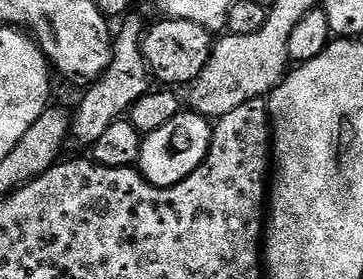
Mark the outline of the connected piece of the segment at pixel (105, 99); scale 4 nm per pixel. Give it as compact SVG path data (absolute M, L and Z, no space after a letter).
M139 17L129 18L120 29L117 29L113 37L109 67L99 80L92 81L86 86L87 94L80 99L79 110L73 113L70 131L70 136L74 140L76 137L84 147L94 145L108 127L113 127L115 121L126 118L130 114L133 103L137 103L137 99L152 92L153 78L143 58L144 32L145 24L143 25Z

